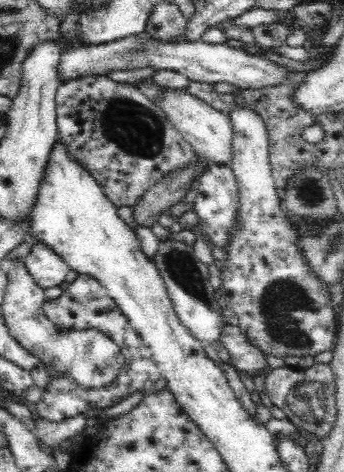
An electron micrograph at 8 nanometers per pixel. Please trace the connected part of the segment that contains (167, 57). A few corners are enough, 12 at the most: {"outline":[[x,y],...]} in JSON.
{"outline":[[146,31],[65,50],[57,79],[174,70],[238,89],[290,70],[227,43],[162,43]]}

